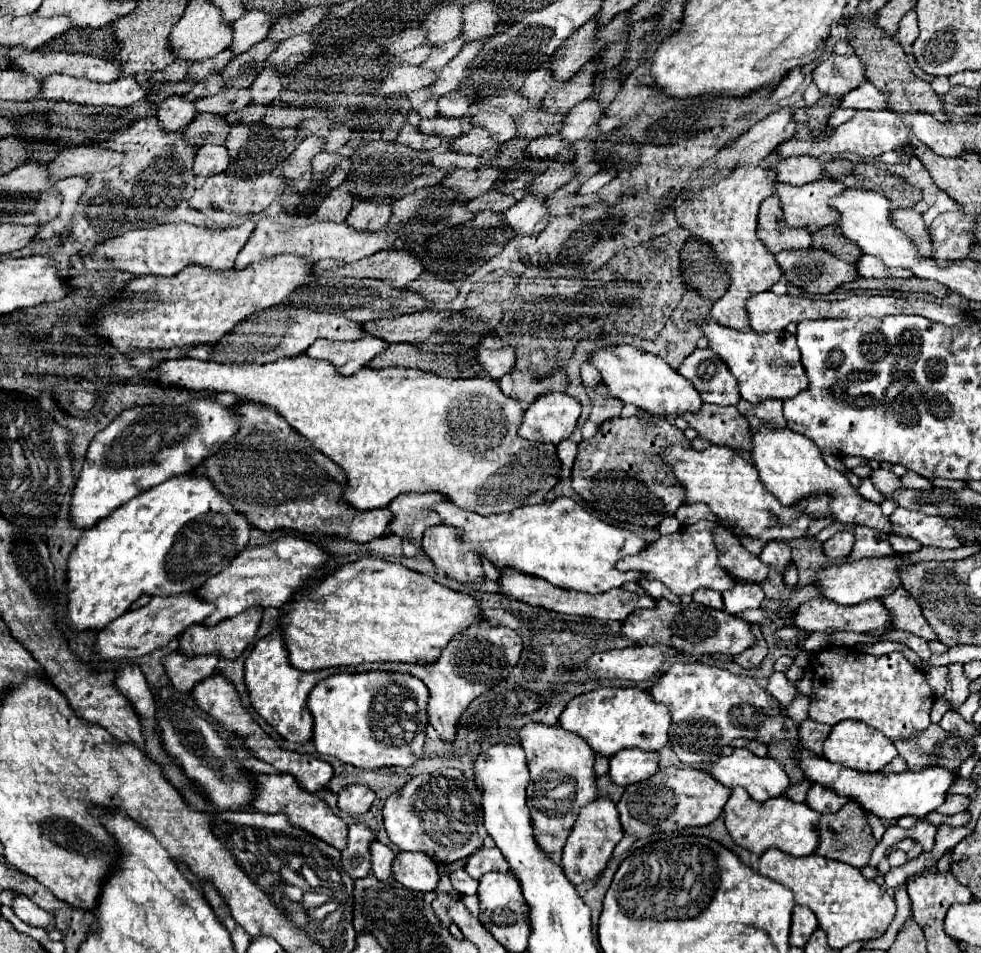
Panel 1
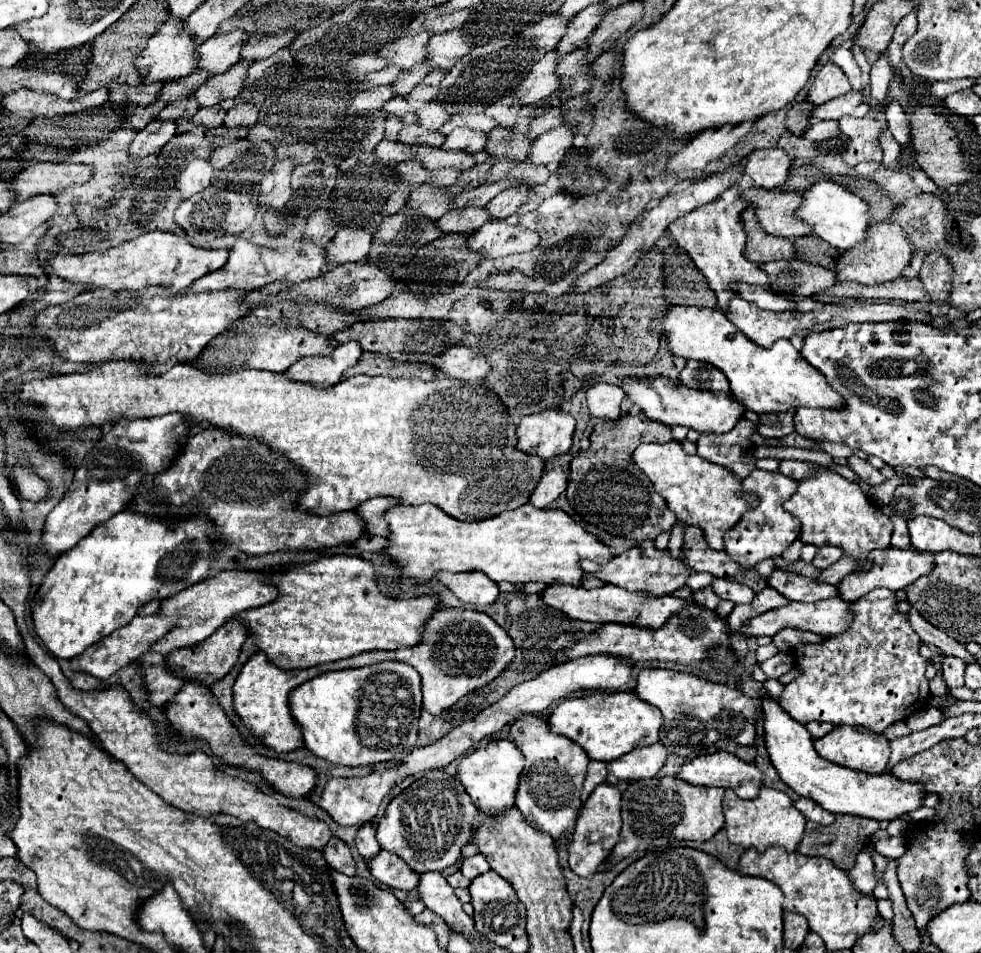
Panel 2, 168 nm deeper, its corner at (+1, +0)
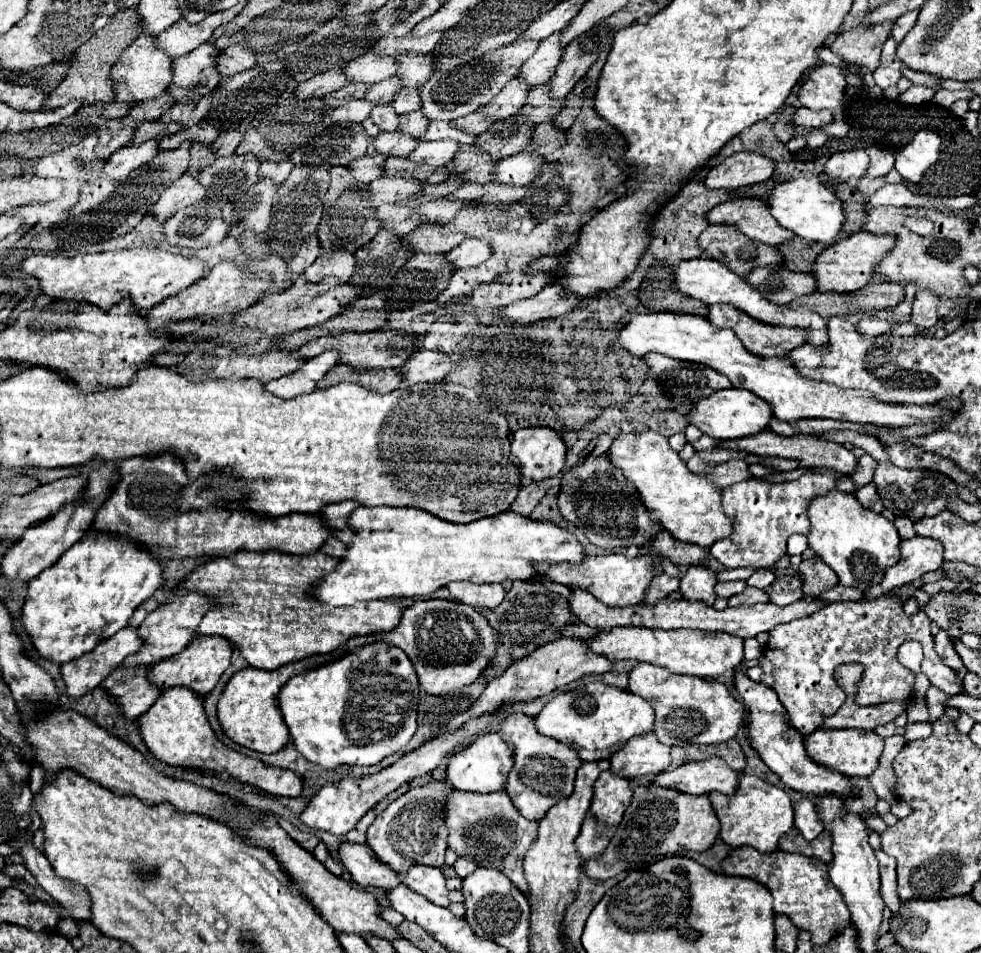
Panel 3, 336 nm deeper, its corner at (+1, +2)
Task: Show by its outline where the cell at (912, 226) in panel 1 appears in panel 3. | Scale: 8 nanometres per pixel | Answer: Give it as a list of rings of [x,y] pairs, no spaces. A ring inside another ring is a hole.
[[[856,232],[830,248],[826,248],[814,262],[812,276],[816,278],[816,290],[818,292],[840,292],[848,294],[854,290],[860,290],[866,286],[874,274],[874,266],[884,258],[888,250],[894,248],[894,240],[888,236],[876,236],[868,232]]]

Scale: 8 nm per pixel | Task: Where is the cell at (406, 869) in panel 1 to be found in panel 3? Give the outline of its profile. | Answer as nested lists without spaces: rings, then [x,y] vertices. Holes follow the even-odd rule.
[[[342,842],[338,848],[338,858],[352,874],[352,880],[360,886],[380,886],[388,890],[400,884],[400,876],[376,856],[372,856],[368,844]]]

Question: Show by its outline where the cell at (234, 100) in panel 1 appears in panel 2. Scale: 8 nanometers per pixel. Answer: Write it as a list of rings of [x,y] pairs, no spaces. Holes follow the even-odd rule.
[[[208,106],[208,108],[200,108],[192,118],[188,118],[188,124],[192,124],[192,128],[196,126],[214,128],[214,126],[220,126],[224,118],[226,118],[226,110],[218,106]]]

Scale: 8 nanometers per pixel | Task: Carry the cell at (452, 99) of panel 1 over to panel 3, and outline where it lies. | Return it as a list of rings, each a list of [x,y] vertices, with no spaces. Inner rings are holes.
[[[416,110],[416,112],[410,112],[410,114],[402,114],[400,116],[400,126],[398,130],[412,136],[412,138],[420,138],[428,128],[428,120],[424,120],[422,112]]]

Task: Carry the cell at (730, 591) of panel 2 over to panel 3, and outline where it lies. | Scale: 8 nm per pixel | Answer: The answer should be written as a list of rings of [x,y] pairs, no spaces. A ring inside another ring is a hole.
[[[736,580],[736,582],[718,582],[716,584],[716,596],[730,598],[730,596],[742,592],[744,588],[746,588],[746,582],[742,582],[742,580]]]

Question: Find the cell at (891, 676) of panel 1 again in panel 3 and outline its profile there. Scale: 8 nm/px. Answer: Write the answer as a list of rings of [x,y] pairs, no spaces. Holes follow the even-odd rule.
[[[884,594],[866,602],[838,602],[826,604],[808,618],[792,620],[788,624],[774,626],[764,646],[764,656],[774,664],[774,686],[782,706],[786,708],[792,728],[800,734],[812,734],[822,728],[820,722],[836,714],[844,704],[846,694],[834,680],[834,668],[846,662],[860,662],[864,666],[864,678],[858,684],[854,702],[858,706],[878,706],[892,700],[910,700],[916,674],[904,668],[898,660],[898,648],[906,640],[918,640],[924,650],[922,672],[932,686],[948,696],[962,692],[962,680],[948,668],[934,650],[934,638],[930,634],[930,618],[920,610],[908,618],[902,610],[900,598]],[[868,604],[876,604],[868,608]]]

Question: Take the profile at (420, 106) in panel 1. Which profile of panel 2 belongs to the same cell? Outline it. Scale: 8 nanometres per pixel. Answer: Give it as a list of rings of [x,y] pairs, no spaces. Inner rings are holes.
[[[394,96],[392,100],[388,100],[388,102],[384,104],[384,110],[386,110],[388,114],[396,114],[404,124],[414,124],[414,122],[418,122],[418,116],[410,110],[410,104],[408,104],[406,96]]]

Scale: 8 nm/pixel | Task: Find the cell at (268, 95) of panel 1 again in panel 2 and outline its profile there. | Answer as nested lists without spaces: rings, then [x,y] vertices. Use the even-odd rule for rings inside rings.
[[[236,102],[234,108],[228,110],[224,124],[230,128],[234,126],[254,126],[258,122],[258,110],[250,102]]]

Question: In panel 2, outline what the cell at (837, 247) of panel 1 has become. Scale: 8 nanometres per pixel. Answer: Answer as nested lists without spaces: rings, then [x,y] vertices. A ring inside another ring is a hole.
[[[802,236],[794,238],[796,246],[796,258],[812,262],[812,264],[822,264],[824,268],[836,268],[836,260],[840,258],[840,250],[832,248],[830,244],[824,244],[818,236]]]

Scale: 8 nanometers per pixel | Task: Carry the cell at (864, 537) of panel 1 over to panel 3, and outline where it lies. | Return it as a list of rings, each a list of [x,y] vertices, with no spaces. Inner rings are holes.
[[[780,576],[766,588],[766,594],[770,596],[770,602],[776,604],[776,606],[792,604],[792,602],[804,598],[804,594],[802,594],[802,580],[796,578],[796,576],[792,576],[792,578]]]

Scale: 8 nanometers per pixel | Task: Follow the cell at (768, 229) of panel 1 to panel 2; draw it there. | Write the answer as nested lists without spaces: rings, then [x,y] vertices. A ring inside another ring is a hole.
[[[748,206],[742,214],[744,218],[744,226],[746,226],[746,252],[744,256],[752,262],[764,264],[770,260],[790,260],[794,258],[794,244],[790,240],[784,240],[780,236],[768,236],[768,232],[764,232],[756,220],[754,208]]]

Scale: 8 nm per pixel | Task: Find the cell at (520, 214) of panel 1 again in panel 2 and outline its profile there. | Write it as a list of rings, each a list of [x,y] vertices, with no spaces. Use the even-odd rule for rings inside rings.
[[[490,220],[484,228],[480,228],[480,232],[474,232],[470,238],[470,248],[478,250],[484,258],[500,258],[514,252],[530,252],[538,246],[538,242],[538,232],[506,220]]]

